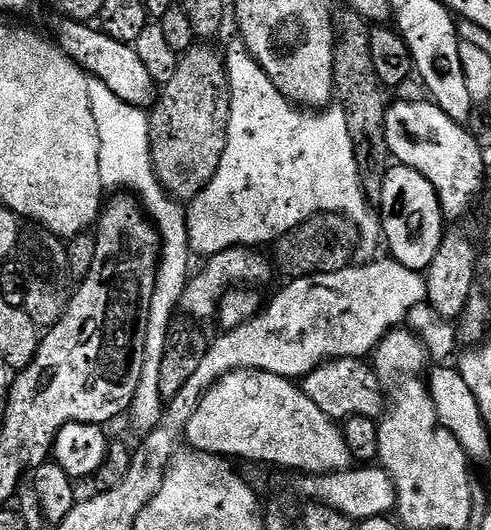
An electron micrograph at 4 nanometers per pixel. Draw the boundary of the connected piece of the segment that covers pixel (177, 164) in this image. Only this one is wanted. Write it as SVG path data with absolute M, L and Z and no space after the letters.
M199 42L180 55L173 78L162 85L161 95L149 112L151 165L160 186L179 202L190 202L203 191L217 170L227 141L231 105L227 66L224 57L218 56L211 46Z

